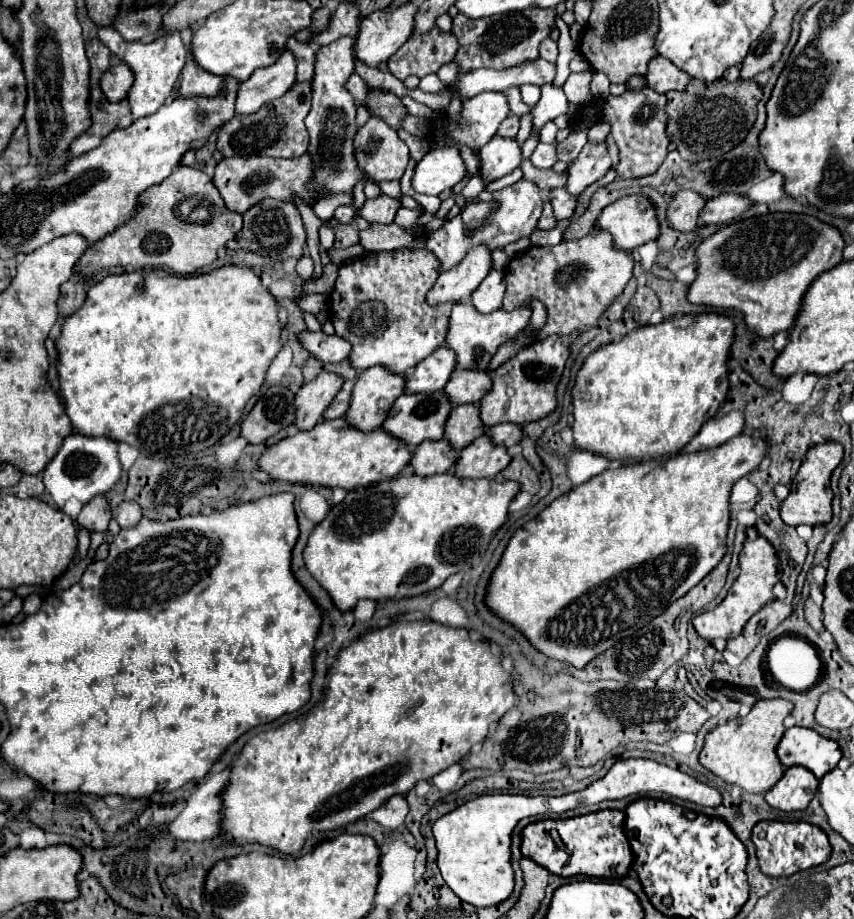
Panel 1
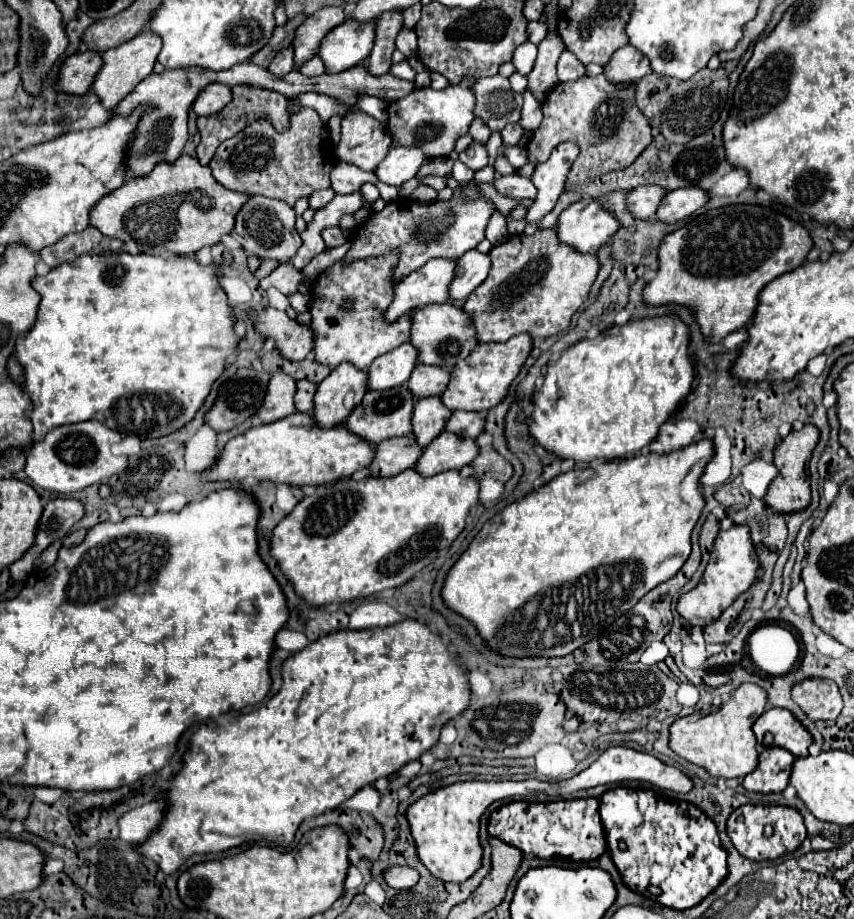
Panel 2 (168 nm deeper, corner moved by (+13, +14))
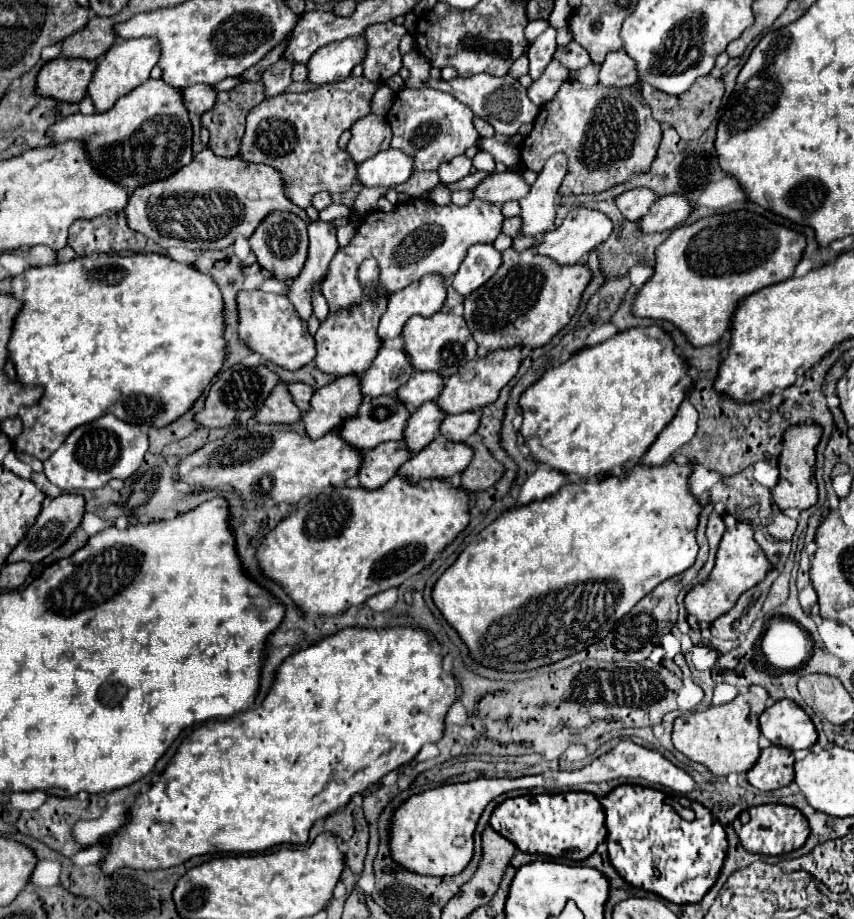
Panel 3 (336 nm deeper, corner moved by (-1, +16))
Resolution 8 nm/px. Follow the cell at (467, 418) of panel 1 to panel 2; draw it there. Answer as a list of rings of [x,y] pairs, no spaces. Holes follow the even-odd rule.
[[[438,396],[416,400],[412,412],[412,434],[416,436],[418,446],[428,446],[444,430],[444,422],[448,418],[450,410],[442,406]]]

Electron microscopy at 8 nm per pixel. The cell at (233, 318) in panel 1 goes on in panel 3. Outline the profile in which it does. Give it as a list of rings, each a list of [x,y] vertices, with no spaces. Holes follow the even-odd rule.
[[[92,254],[92,256],[82,256],[74,258],[64,264],[52,264],[52,266],[36,266],[36,268],[26,268],[20,276],[12,278],[12,296],[18,300],[24,300],[24,308],[16,316],[14,322],[14,332],[8,344],[10,358],[16,366],[18,380],[22,384],[30,386],[44,386],[44,396],[36,404],[36,408],[22,408],[20,418],[24,422],[22,434],[14,440],[14,448],[22,450],[38,460],[46,460],[64,440],[66,436],[76,428],[86,422],[92,422],[108,412],[118,416],[120,420],[136,426],[154,426],[154,428],[164,428],[178,418],[182,418],[194,402],[202,396],[204,388],[210,384],[210,380],[222,370],[224,360],[226,360],[226,338],[224,338],[224,300],[218,284],[212,280],[212,276],[202,274],[196,270],[192,264],[182,264],[176,262],[164,254],[132,254],[132,256],[118,256],[118,254]]]

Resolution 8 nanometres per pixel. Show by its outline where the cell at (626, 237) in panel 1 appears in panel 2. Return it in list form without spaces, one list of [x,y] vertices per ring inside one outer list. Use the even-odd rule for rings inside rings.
[[[578,200],[560,212],[558,242],[580,252],[596,252],[618,230],[618,220],[606,214],[594,200]]]

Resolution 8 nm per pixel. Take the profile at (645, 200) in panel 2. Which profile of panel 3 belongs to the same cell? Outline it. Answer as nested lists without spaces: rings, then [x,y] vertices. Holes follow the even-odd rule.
[[[636,188],[636,190],[628,190],[622,196],[618,196],[616,206],[628,220],[636,222],[636,220],[640,220],[640,216],[644,216],[644,212],[648,212],[648,208],[656,200],[658,200],[658,196],[650,188]]]

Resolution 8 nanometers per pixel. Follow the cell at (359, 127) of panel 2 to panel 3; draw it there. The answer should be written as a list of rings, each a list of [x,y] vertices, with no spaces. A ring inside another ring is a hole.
[[[368,114],[356,120],[350,132],[352,132],[352,138],[348,142],[346,152],[352,156],[356,164],[362,164],[362,160],[368,160],[378,152],[390,148],[392,128],[384,116]]]

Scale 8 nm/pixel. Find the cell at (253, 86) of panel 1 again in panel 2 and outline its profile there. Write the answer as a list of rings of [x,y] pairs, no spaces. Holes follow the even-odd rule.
[[[212,82],[212,84],[206,84],[194,104],[192,104],[192,110],[198,114],[198,116],[210,116],[210,114],[216,114],[220,112],[228,102],[230,102],[232,94],[230,94],[230,86],[226,84],[218,84],[218,82]]]

